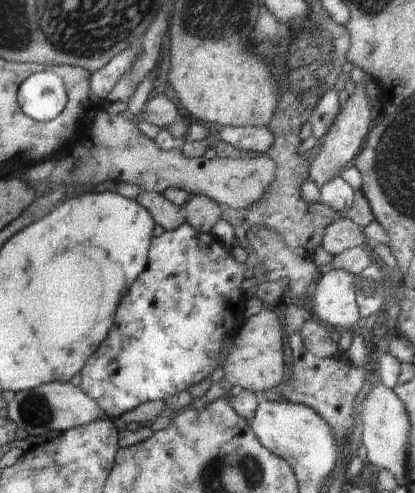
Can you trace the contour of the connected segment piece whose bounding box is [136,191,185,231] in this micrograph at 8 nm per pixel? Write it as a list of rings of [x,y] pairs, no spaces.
[[[142,191],[138,194],[136,202],[142,203],[142,206],[154,219],[155,224],[162,226],[166,231],[176,230],[185,222],[185,217],[182,216],[179,206],[164,198],[162,193]]]

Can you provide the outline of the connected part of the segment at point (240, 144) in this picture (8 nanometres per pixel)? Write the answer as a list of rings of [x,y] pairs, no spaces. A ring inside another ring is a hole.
[[[224,126],[217,134],[220,141],[233,148],[248,150],[253,154],[262,154],[274,144],[274,136],[268,127],[229,127]]]

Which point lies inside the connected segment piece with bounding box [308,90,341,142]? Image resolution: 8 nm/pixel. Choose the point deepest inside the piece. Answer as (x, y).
(321, 119)

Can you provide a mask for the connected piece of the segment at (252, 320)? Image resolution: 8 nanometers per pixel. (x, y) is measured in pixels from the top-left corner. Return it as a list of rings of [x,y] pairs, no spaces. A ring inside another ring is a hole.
[[[263,308],[260,313],[243,318],[240,328],[233,335],[234,343],[230,348],[228,357],[223,364],[226,380],[232,384],[235,390],[244,389],[256,392],[264,392],[268,388],[274,388],[284,378],[284,334],[282,322],[273,310]]]

